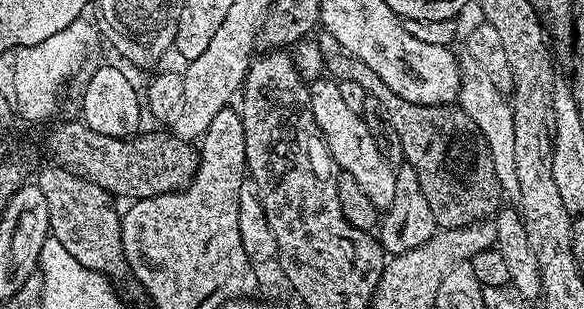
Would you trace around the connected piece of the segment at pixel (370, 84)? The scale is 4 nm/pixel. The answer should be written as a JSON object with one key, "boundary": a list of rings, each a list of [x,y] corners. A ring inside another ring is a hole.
{"boundary":[[[326,31],[320,32],[314,38],[314,42],[321,51],[323,68],[330,80],[357,83],[367,92],[368,97],[377,99],[381,102],[381,107],[385,107],[385,115],[389,115],[389,123],[393,123],[393,128],[397,130],[397,135],[401,138],[403,160],[413,167],[413,171],[417,171],[417,179],[421,181],[421,191],[425,191],[425,199],[429,199],[429,207],[433,210],[433,219],[439,229],[460,229],[478,225],[486,222],[500,208],[501,190],[497,175],[493,171],[493,159],[489,155],[486,145],[482,143],[466,145],[463,142],[467,137],[469,122],[462,109],[454,104],[409,103],[409,99],[401,99],[401,95],[389,91],[389,87],[381,80],[381,75],[377,75],[377,71],[372,71],[365,64],[365,59],[357,59],[357,55],[353,55],[353,51],[345,51],[345,47],[341,47],[341,42],[333,39],[333,35],[329,35]]]}

